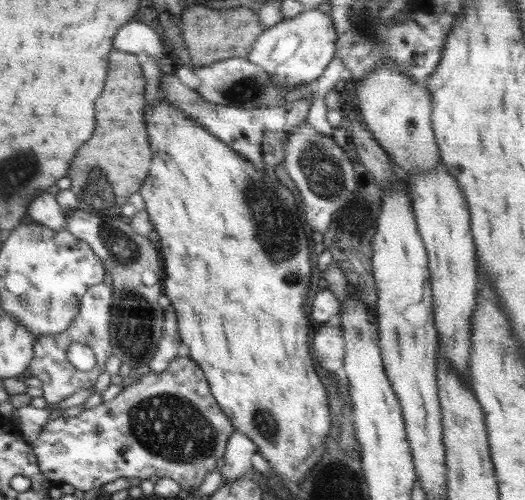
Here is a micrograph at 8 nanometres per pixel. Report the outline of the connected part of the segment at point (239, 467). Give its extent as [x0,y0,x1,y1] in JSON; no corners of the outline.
[221,432,257,483]

